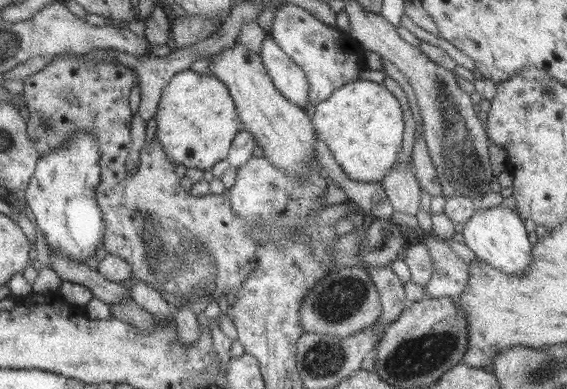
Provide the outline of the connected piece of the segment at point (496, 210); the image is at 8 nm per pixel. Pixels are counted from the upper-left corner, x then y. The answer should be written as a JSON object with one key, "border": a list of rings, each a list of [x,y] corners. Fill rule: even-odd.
{"border":[[[501,205],[492,208],[476,209],[464,223],[462,236],[479,260],[512,276],[529,269],[532,260],[532,244],[524,227],[523,218],[514,209]]]}

